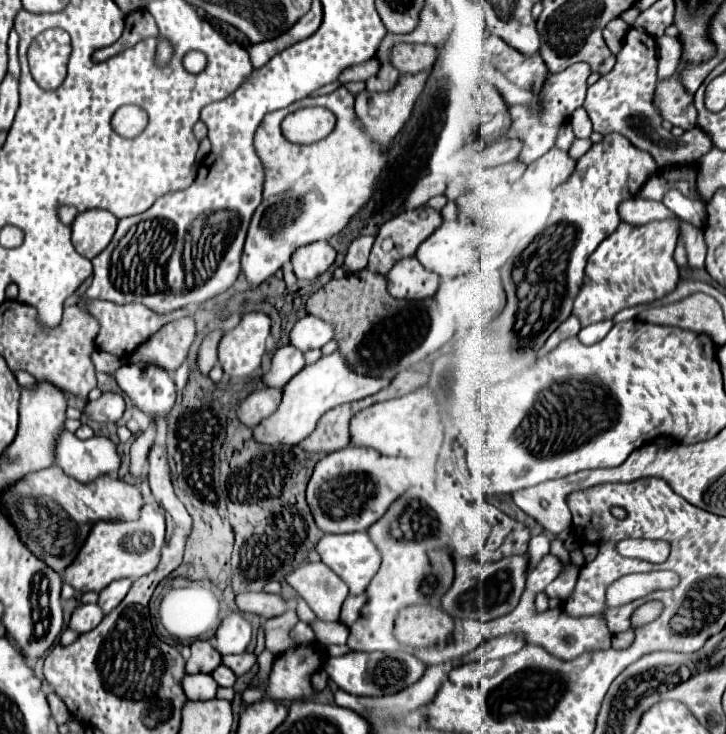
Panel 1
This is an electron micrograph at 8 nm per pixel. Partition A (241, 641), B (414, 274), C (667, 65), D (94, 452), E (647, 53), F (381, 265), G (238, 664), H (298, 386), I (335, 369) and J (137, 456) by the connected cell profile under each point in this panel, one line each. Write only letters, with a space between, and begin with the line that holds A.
A
B
C
D
E
F
G
H I
J

